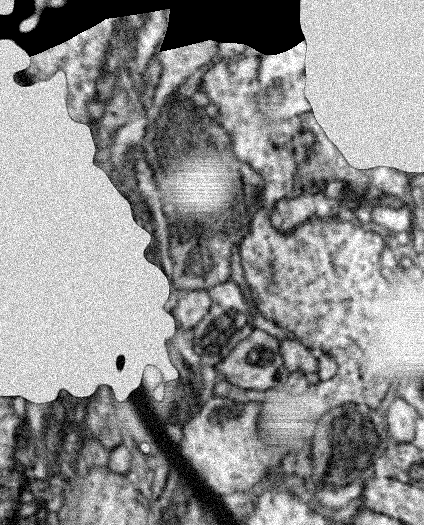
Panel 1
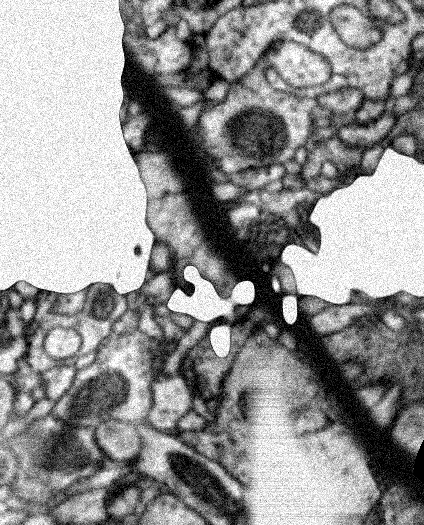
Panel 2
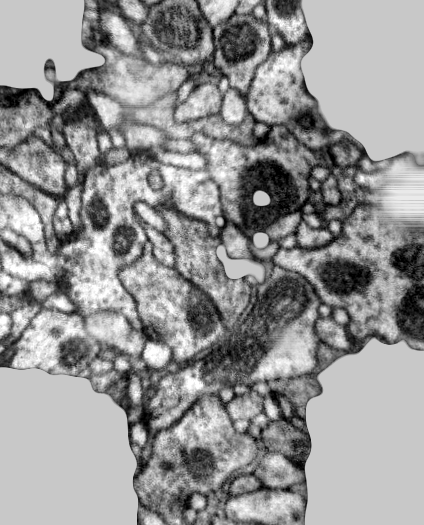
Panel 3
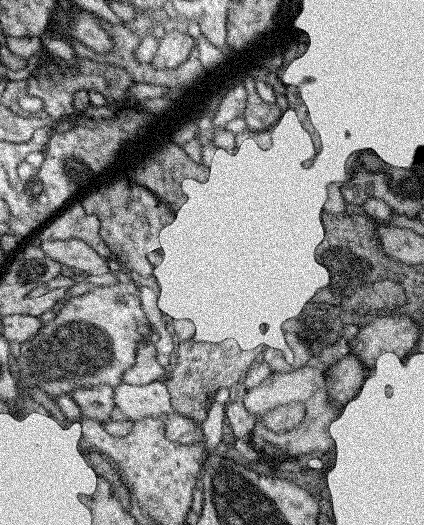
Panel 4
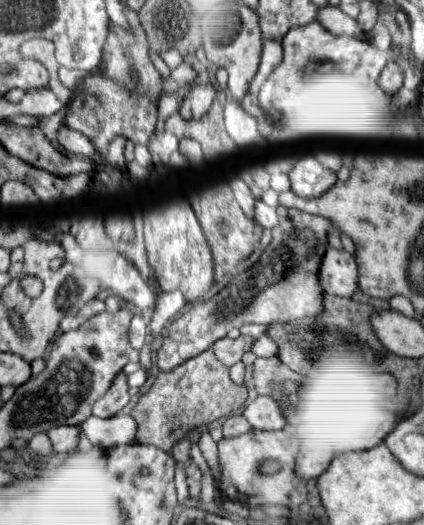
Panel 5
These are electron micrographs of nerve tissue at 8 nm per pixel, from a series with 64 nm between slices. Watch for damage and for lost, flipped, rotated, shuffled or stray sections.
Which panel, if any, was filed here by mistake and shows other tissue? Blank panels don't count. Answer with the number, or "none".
1

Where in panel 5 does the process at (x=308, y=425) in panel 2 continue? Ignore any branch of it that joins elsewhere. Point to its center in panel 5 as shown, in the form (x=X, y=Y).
(x=235, y=426)

